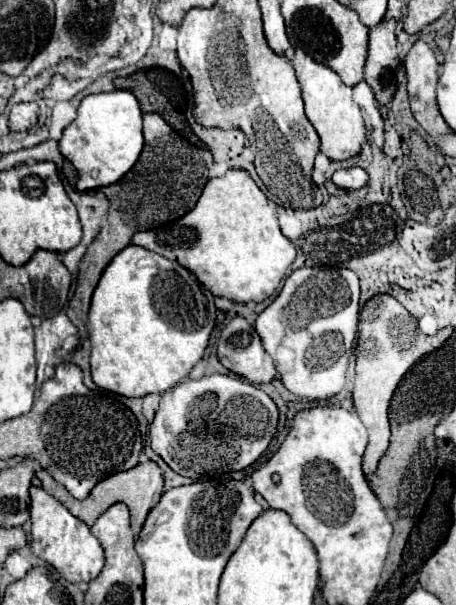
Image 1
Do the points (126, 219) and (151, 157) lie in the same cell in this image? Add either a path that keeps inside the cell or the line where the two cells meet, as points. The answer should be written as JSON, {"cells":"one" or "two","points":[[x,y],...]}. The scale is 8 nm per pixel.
{"cells":"one","points":[[142,187]]}

